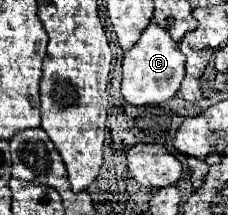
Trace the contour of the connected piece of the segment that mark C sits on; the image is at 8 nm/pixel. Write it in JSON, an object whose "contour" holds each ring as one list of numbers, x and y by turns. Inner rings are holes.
{"contour":[[150,23,122,61,122,95,130,105,156,105,172,99,184,79,184,55,166,29]]}

